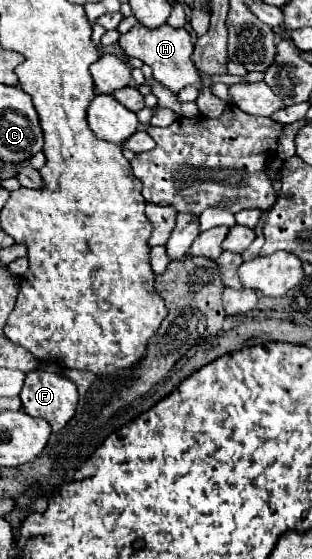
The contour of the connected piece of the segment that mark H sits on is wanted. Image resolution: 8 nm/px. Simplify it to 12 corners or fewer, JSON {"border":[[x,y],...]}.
{"border":[[134,27],[126,55],[172,93],[200,81],[186,29]]}

